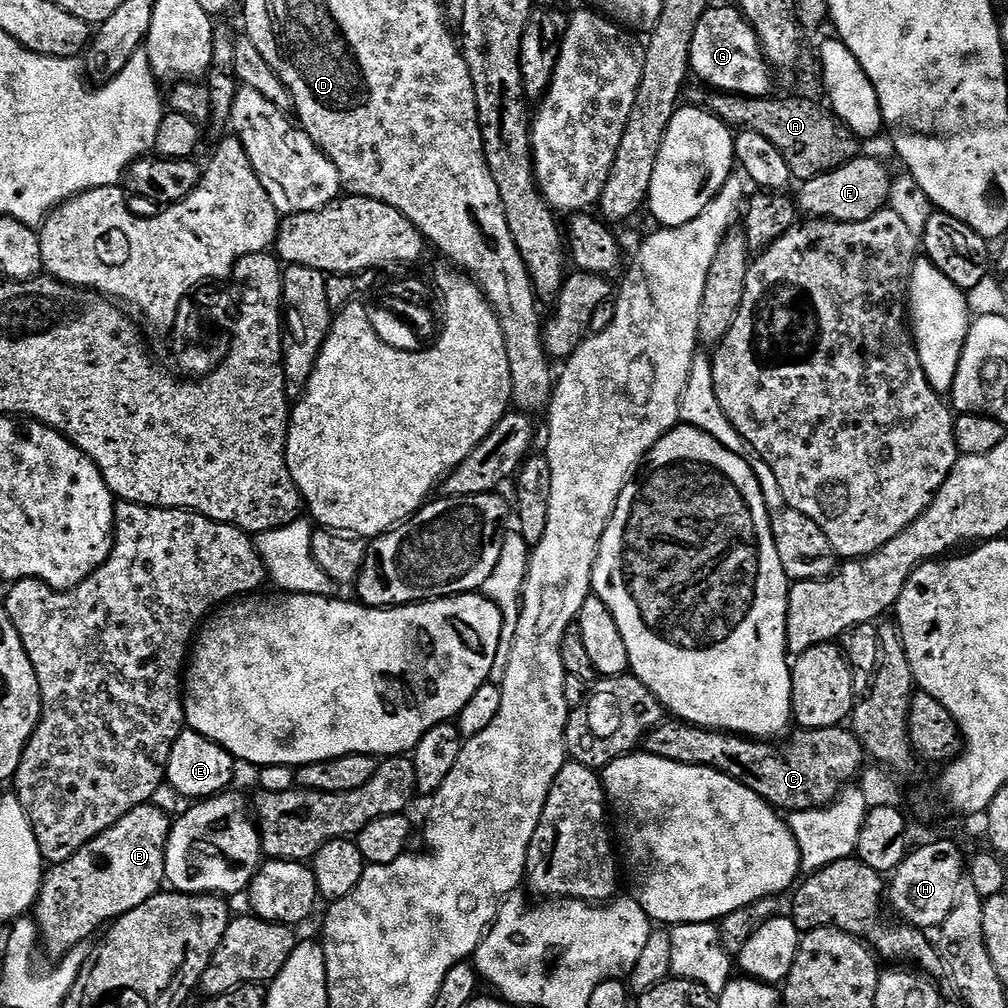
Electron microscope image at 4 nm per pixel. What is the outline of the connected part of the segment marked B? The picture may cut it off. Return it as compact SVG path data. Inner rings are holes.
M149 802L130 810L110 830L98 834L88 844L83 844L68 860L51 865L45 871L40 884L40 897L36 899L34 919L40 928L40 939L45 953L59 958L74 948L81 947L80 940L88 940L112 921L130 910L142 906L151 896L161 891L164 879L164 851L168 845L170 831L169 813Z

